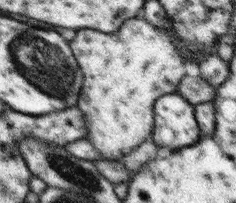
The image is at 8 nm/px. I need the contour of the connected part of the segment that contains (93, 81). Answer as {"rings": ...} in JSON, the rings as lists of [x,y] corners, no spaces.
{"rings":[[[139,18],[127,20],[117,30],[117,34],[103,34],[89,28],[79,30],[75,40],[71,40],[69,44],[85,74],[77,101],[78,109],[85,117],[86,130],[89,130],[84,138],[97,149],[100,156],[97,159],[117,161],[151,137],[155,101],[165,94],[177,93],[178,84],[185,76],[184,59],[164,30],[149,26]]]}

